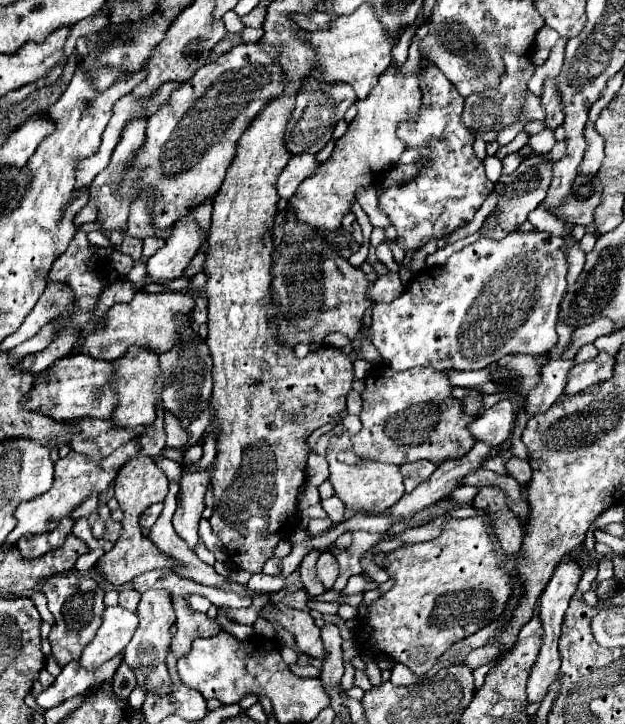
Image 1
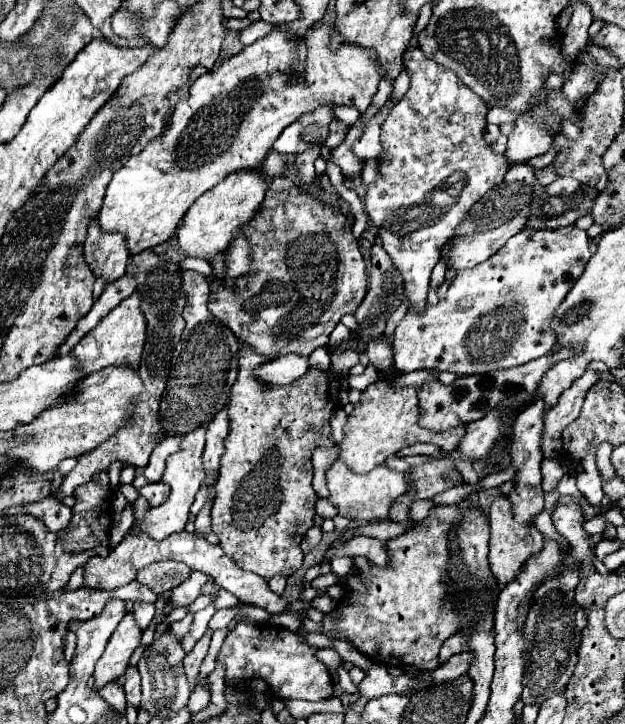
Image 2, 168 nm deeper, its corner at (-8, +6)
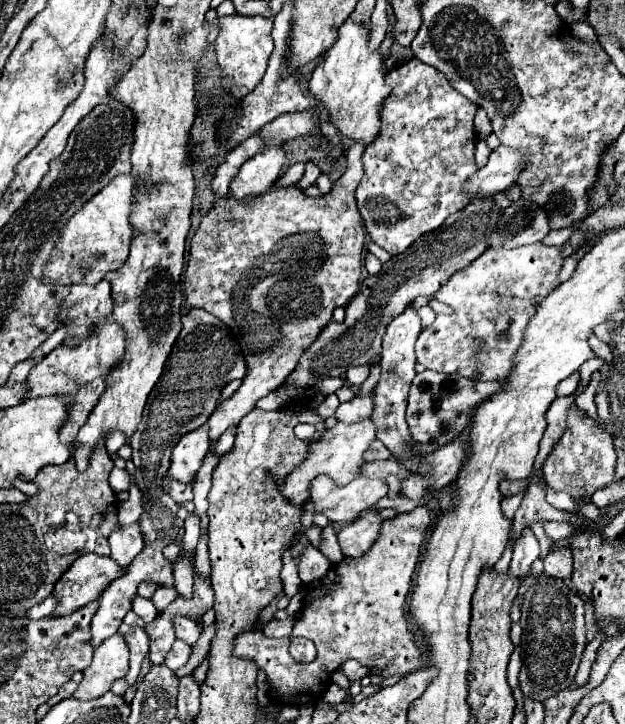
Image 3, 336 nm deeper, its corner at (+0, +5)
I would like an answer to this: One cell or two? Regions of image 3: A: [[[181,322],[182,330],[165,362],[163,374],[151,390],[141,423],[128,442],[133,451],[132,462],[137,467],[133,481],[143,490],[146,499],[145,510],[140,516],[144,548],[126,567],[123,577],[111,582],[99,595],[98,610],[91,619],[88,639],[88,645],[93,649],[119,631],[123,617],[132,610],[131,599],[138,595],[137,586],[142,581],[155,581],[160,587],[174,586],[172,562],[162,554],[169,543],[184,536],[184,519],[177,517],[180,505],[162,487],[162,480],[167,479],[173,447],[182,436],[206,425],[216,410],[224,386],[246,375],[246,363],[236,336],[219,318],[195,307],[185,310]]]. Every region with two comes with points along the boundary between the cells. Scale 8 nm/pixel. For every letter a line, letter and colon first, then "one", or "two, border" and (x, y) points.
A: one

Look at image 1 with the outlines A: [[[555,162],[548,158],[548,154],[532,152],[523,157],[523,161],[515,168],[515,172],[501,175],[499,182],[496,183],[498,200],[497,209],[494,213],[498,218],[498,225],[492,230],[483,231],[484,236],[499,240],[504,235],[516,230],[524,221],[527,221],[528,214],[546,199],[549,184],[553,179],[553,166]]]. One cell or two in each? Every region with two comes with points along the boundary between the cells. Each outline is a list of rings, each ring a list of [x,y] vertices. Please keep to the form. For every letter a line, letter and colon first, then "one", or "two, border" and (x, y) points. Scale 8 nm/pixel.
A: one

